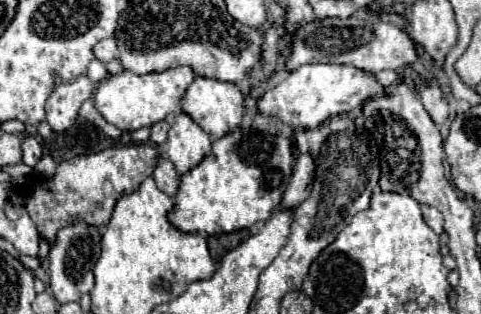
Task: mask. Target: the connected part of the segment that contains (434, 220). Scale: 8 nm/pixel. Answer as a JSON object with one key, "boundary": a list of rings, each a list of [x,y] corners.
{"boundary":[[[421,205],[421,213],[423,213],[423,219],[425,219],[425,223],[435,231],[435,233],[443,233],[443,215],[435,209],[435,207],[431,207],[431,205]]]}

